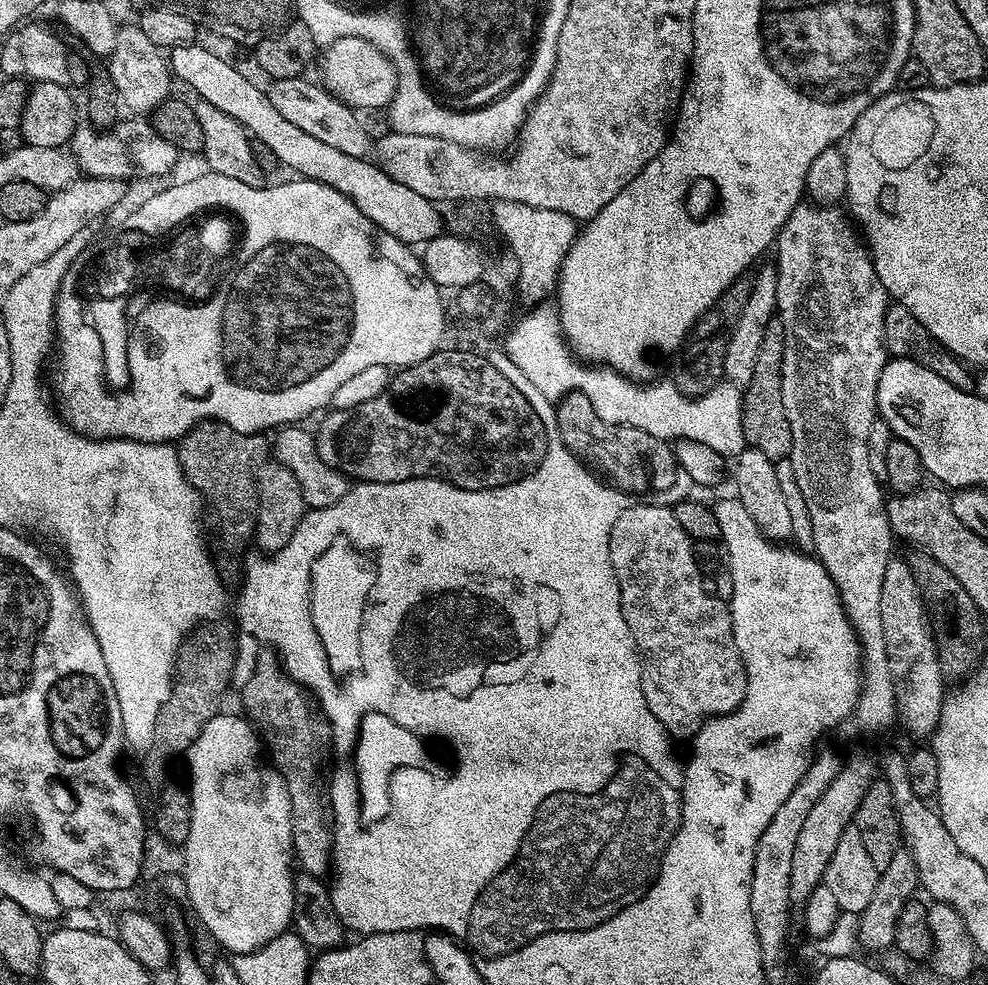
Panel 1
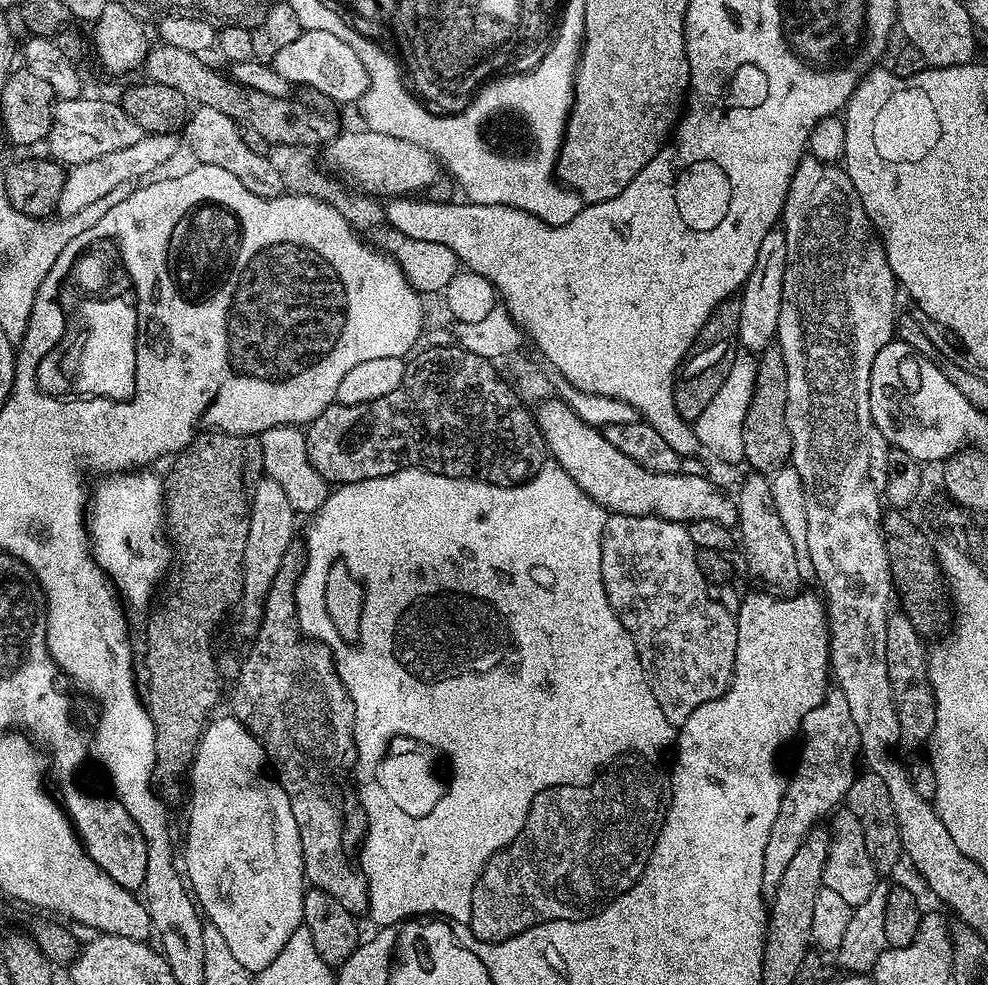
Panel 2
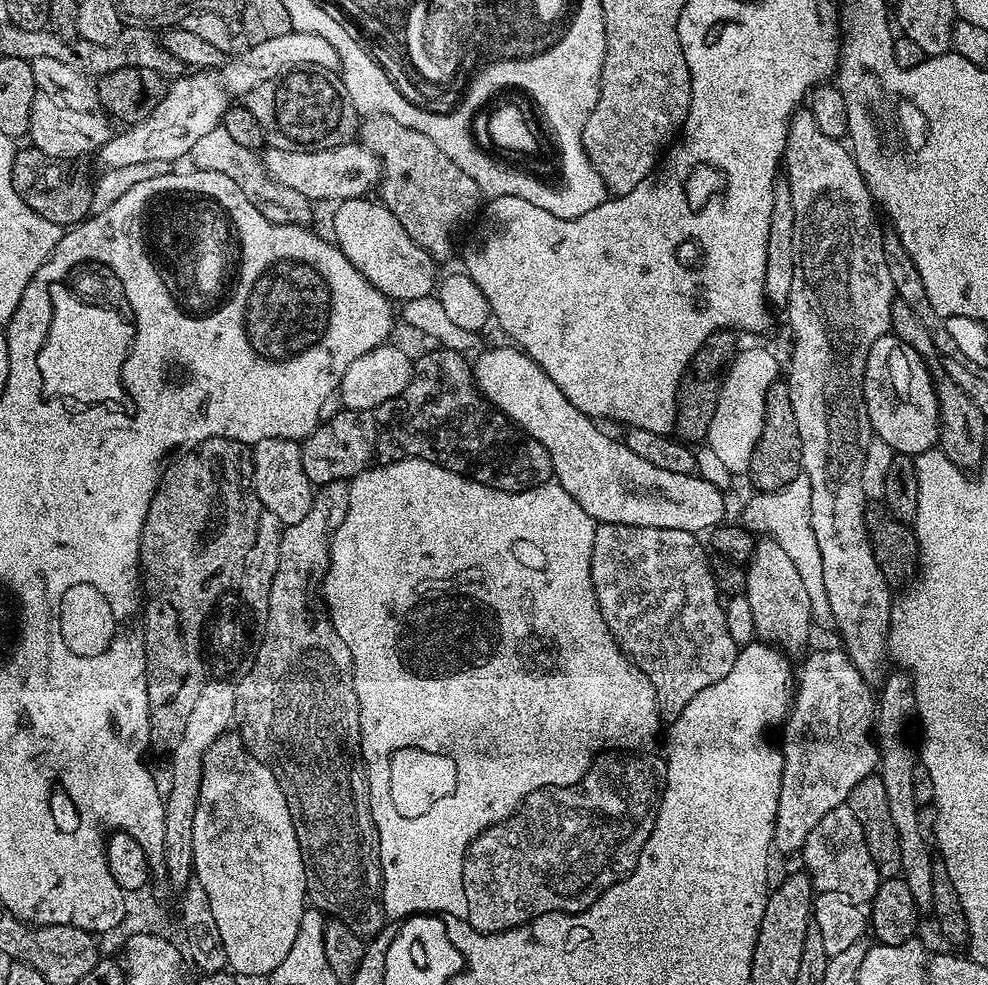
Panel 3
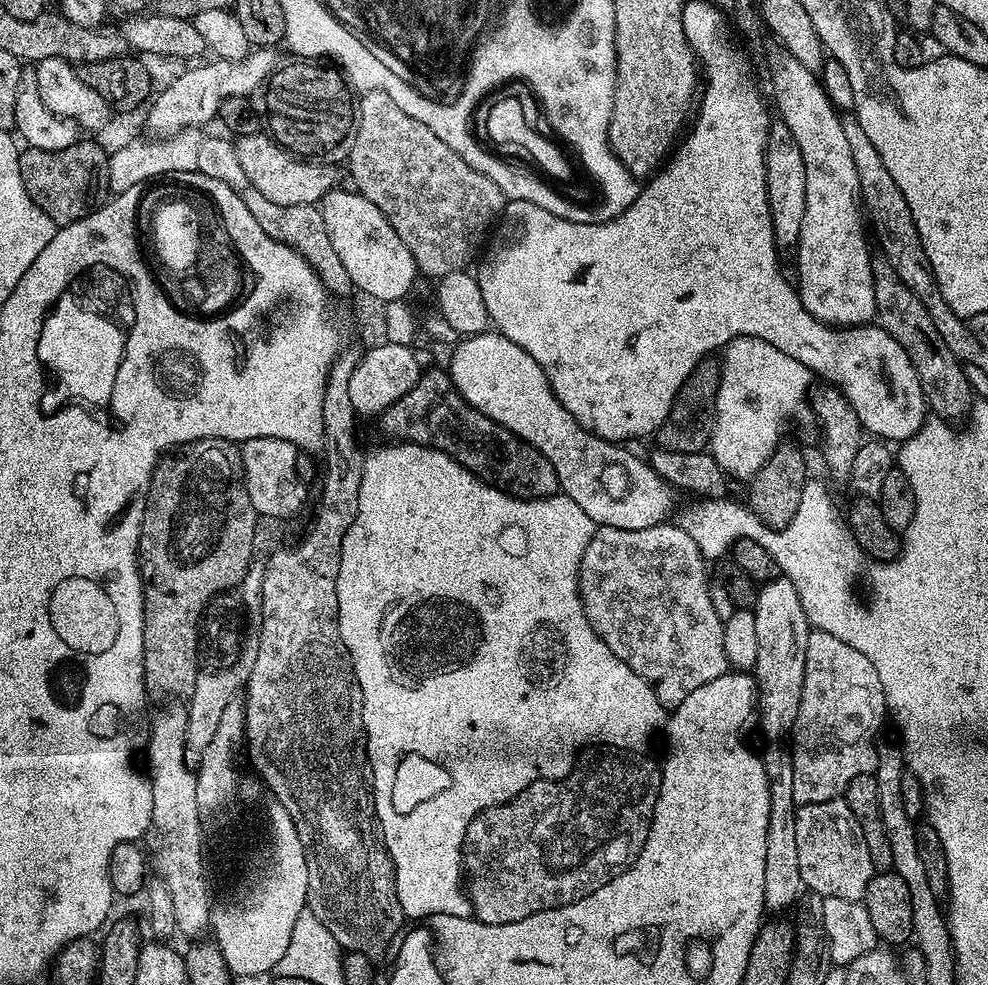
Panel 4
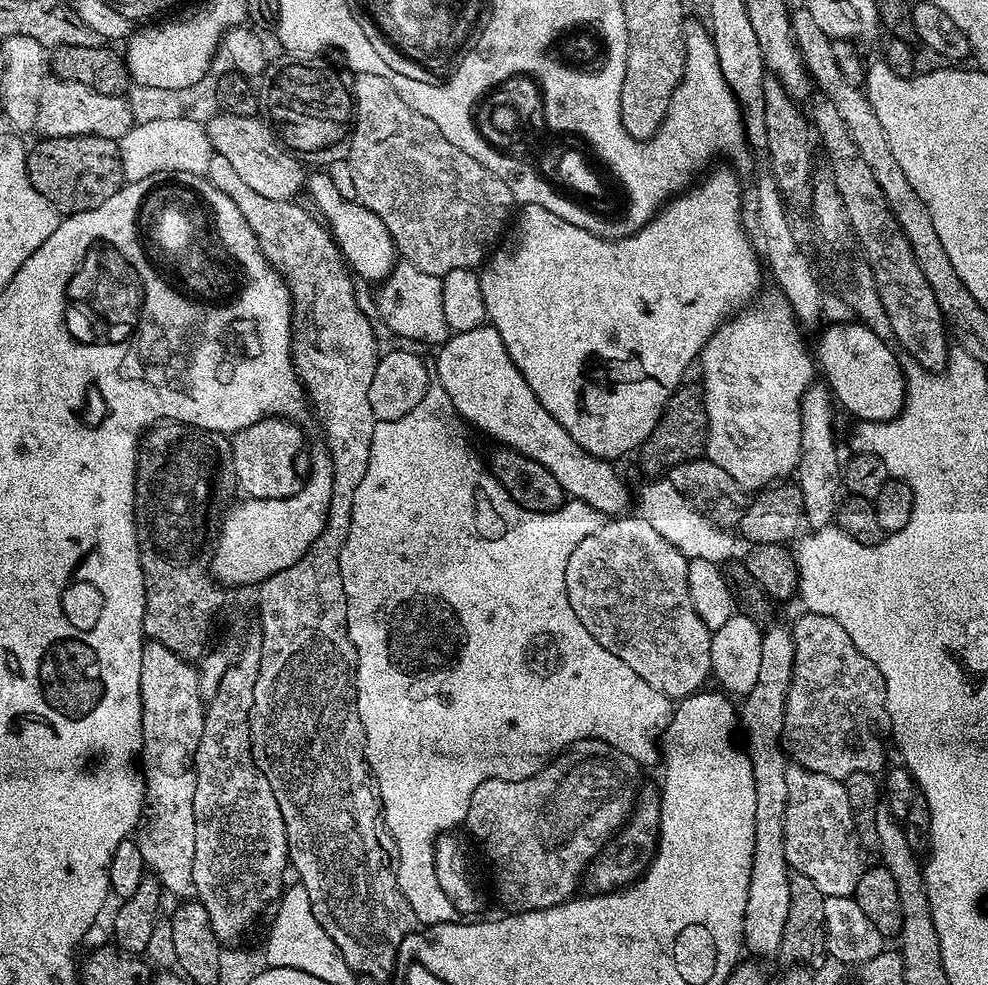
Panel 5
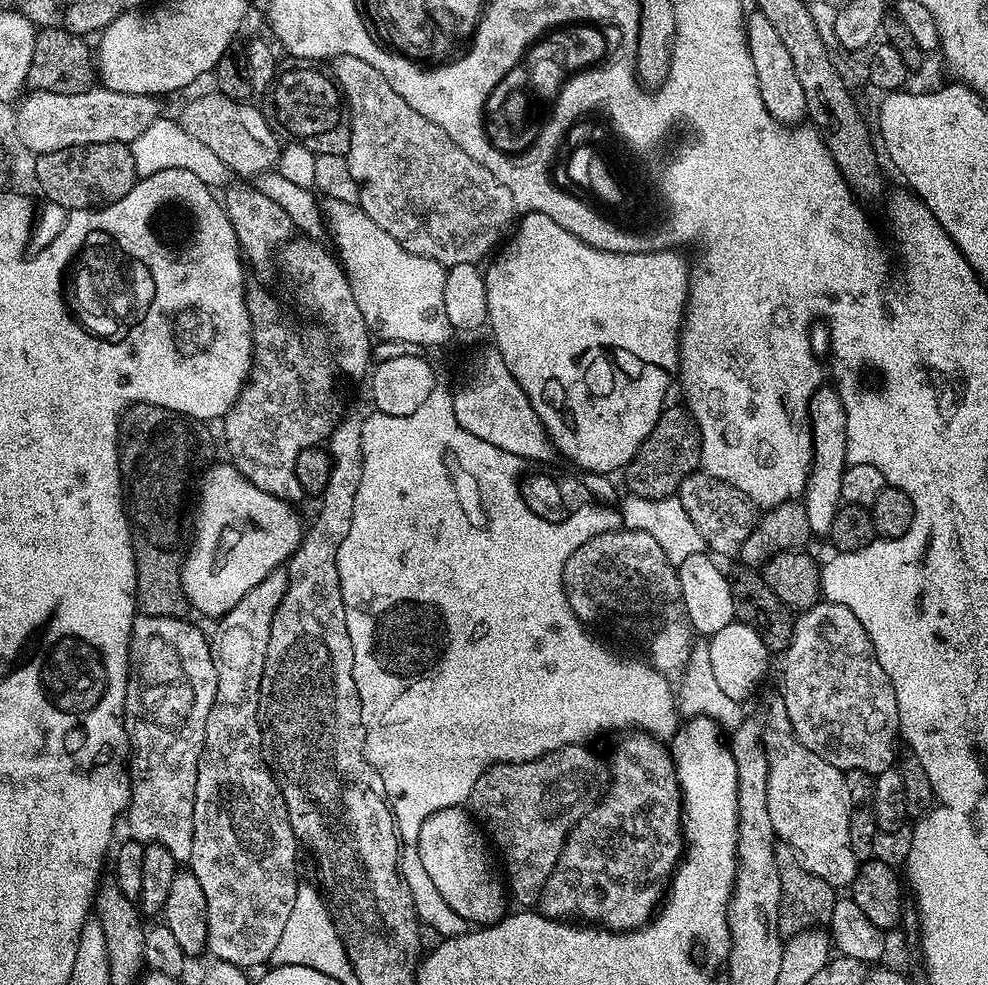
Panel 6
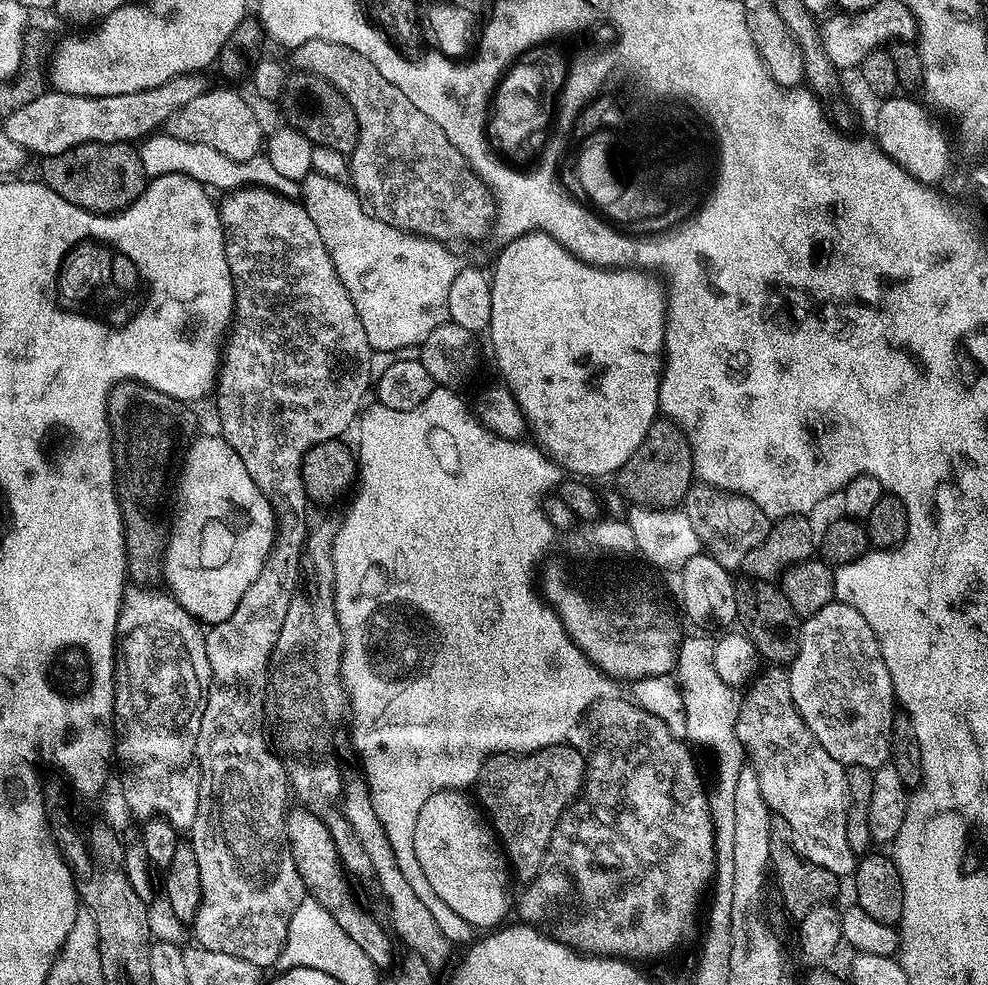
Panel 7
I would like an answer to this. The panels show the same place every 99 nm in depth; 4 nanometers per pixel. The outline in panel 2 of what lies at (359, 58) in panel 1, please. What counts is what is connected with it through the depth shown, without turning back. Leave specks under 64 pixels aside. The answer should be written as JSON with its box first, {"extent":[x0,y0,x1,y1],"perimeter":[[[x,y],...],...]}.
{"extent":[270,30,368,105],"perimeter":[[[326,30],[302,31],[294,42],[277,52],[270,64],[282,78],[288,80],[289,85],[305,84],[337,105],[355,105],[368,89],[366,66],[362,66],[358,54],[354,54],[354,50],[350,50],[350,46],[342,42],[342,38]]]}

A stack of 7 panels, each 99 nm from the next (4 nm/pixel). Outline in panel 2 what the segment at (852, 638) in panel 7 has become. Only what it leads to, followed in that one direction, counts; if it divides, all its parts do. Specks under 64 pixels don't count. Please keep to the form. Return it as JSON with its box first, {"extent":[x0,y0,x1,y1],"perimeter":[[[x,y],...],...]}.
{"extent":[760,690,860,894],"perimeter":[[[839,690],[829,691],[823,702],[801,719],[799,735],[802,737],[799,741],[800,761],[796,764],[796,773],[787,781],[782,802],[778,804],[778,818],[774,818],[774,826],[768,828],[770,836],[766,838],[766,850],[760,853],[760,877],[768,894],[776,891],[798,846],[802,846],[812,829],[823,821],[820,819],[824,815],[825,819],[845,803],[850,786],[858,775],[860,739],[846,694]]]}

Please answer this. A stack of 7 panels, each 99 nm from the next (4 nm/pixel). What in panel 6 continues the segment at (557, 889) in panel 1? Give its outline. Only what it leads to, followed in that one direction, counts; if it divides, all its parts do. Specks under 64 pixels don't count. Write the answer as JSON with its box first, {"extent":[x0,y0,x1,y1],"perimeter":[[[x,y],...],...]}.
{"extent":[471,744,605,906],"perimeter":[[[567,744],[521,764],[492,764],[473,780],[471,811],[504,859],[506,888],[511,899],[513,896],[520,903],[517,905],[532,906],[539,901],[540,892],[562,854],[564,839],[600,801],[605,784],[605,765],[603,768],[599,758],[584,744]]]}

